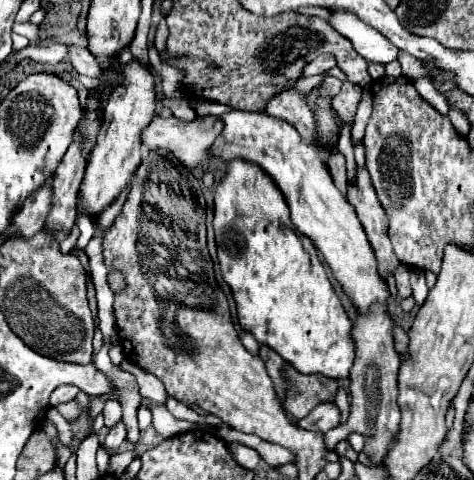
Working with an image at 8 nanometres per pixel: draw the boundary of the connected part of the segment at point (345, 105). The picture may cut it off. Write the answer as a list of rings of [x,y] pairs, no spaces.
[[[350,81],[342,83],[342,91],[332,101],[334,111],[340,115],[342,121],[354,121],[356,107],[360,103],[360,93],[362,93],[362,87],[352,85]]]

